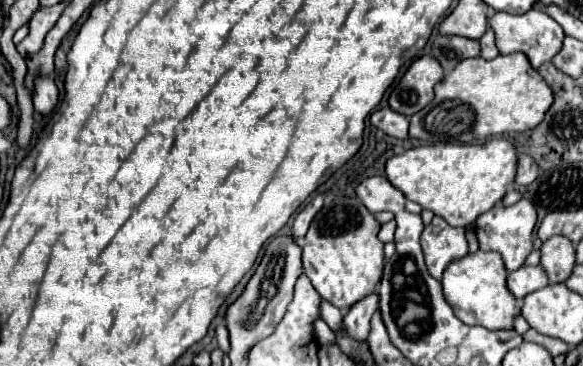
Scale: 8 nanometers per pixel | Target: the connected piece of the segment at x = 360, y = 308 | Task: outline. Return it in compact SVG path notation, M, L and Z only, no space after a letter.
M371 293L367 297L363 297L363 301L357 301L345 315L345 327L349 331L349 335L353 339L359 339L359 341L365 341L367 335L369 335L369 321L371 321L371 315L377 311L379 307L379 295L377 293Z

